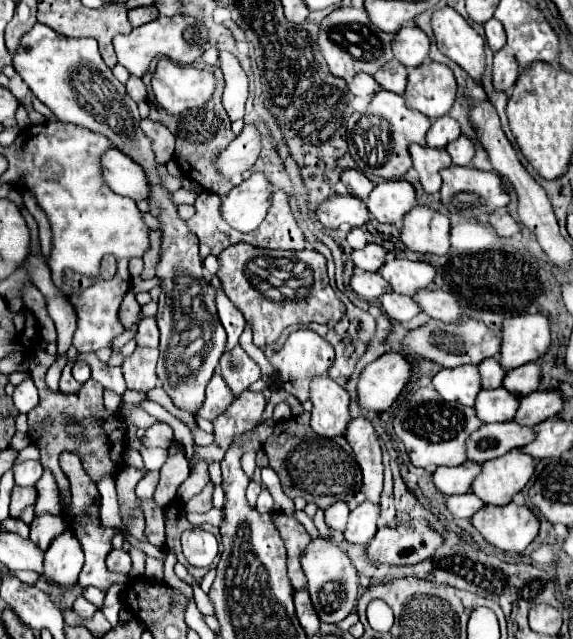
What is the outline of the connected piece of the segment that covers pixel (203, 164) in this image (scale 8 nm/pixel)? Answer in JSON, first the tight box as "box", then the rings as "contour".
{"box":[149,65,235,197],"contour":[[[203,65],[203,69],[213,73],[215,79],[217,79],[217,89],[215,89],[213,97],[207,101],[207,105],[203,105],[201,109],[193,109],[193,111],[181,113],[181,115],[171,115],[155,99],[151,99],[151,115],[149,115],[149,119],[163,123],[177,137],[177,153],[175,153],[173,159],[175,159],[181,175],[185,179],[189,179],[189,181],[199,183],[205,191],[211,191],[211,193],[215,193],[219,197],[225,197],[227,191],[233,185],[229,185],[225,179],[221,179],[221,175],[217,175],[217,169],[213,167],[213,157],[219,151],[223,151],[235,139],[235,133],[231,131],[231,119],[229,119],[229,115],[225,113],[225,109],[221,105],[221,91],[223,91],[221,69],[219,67],[211,67],[211,65]]]}

